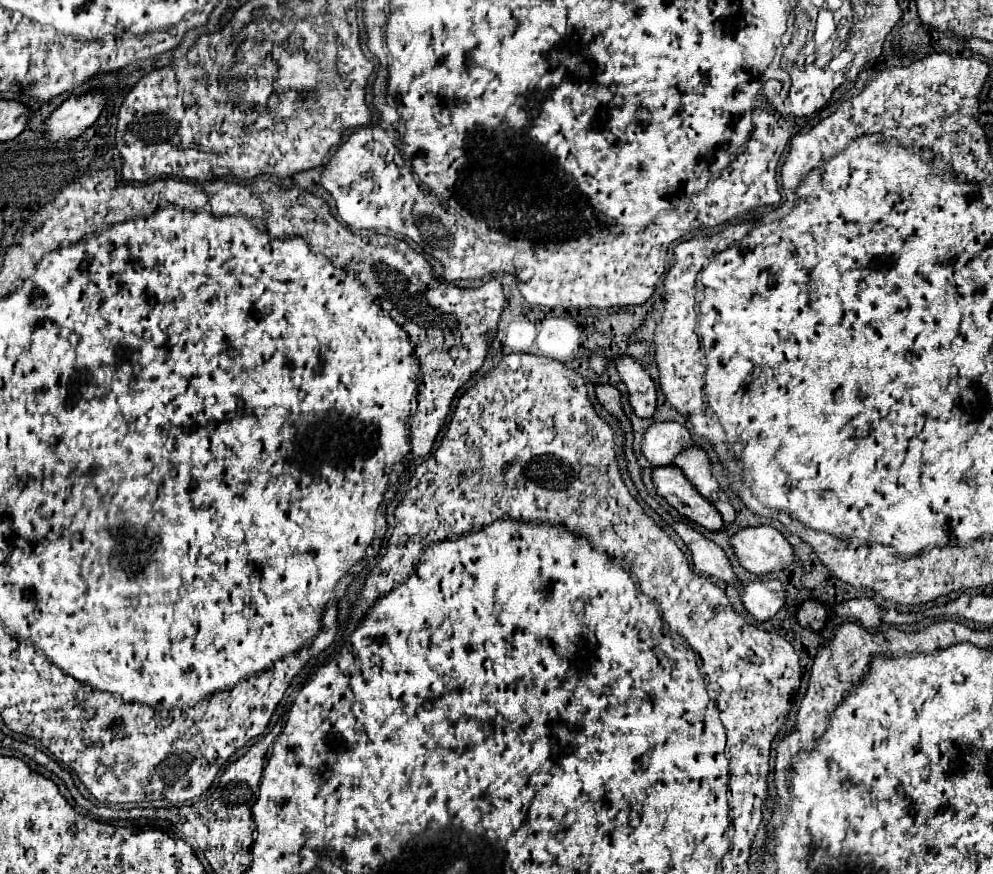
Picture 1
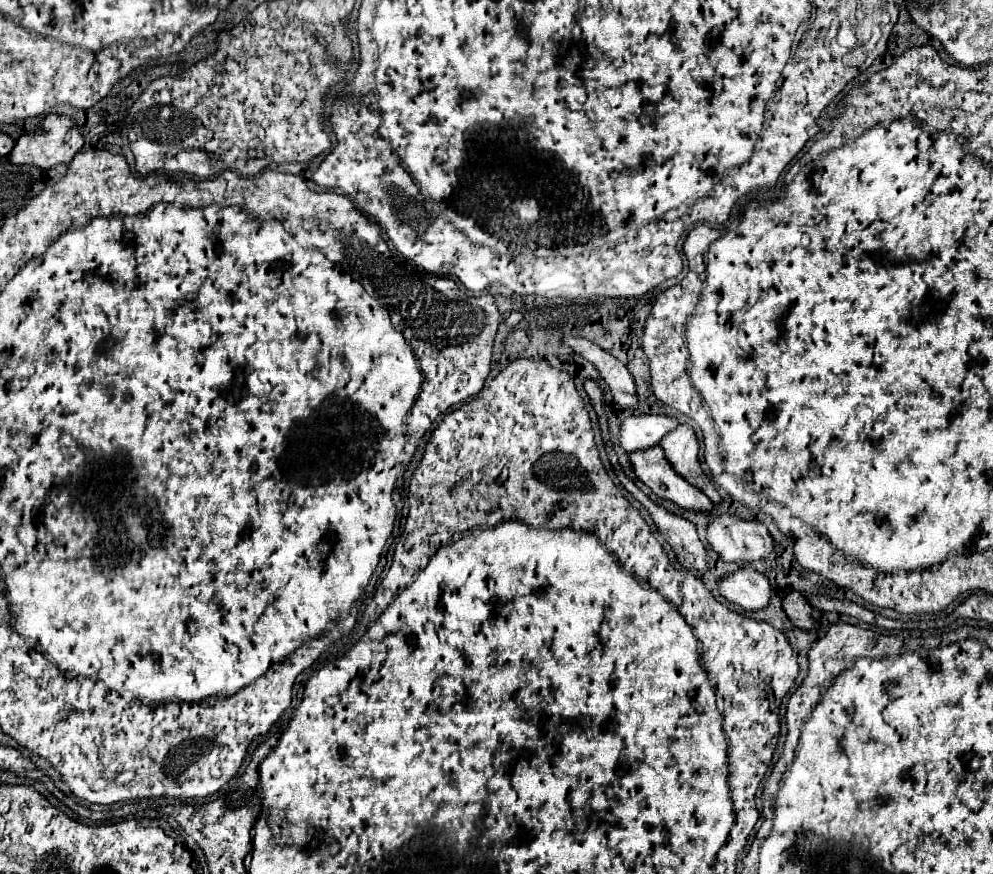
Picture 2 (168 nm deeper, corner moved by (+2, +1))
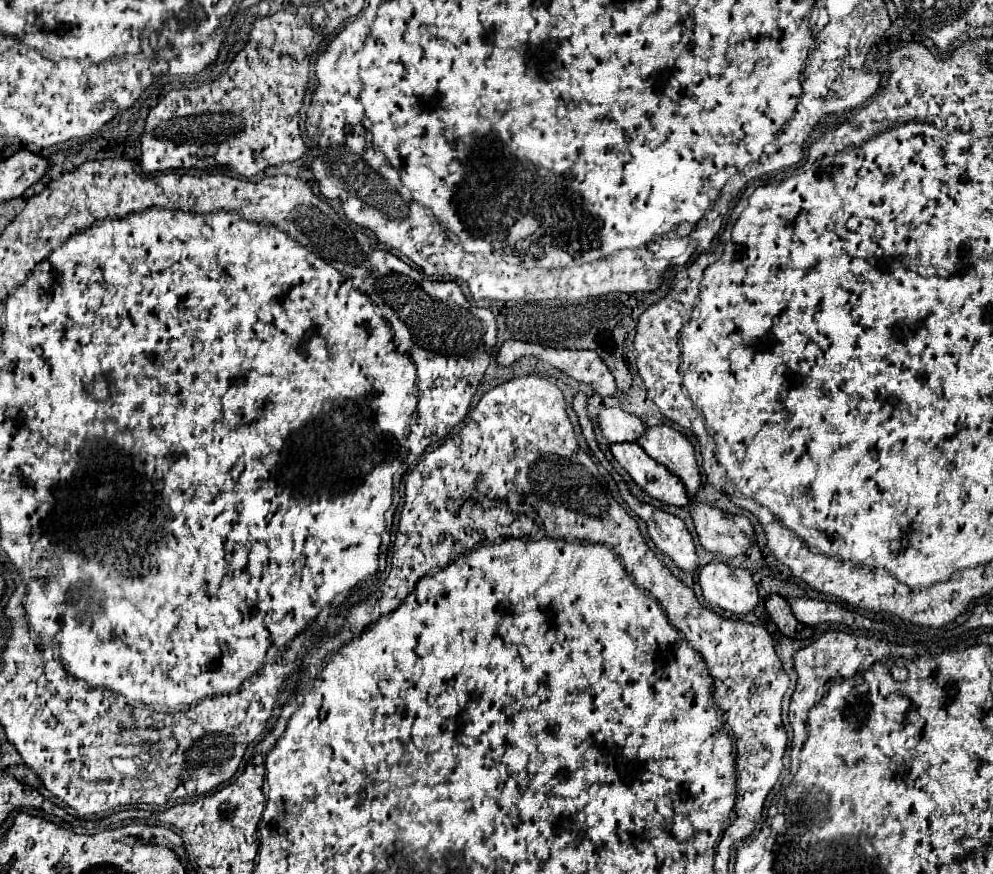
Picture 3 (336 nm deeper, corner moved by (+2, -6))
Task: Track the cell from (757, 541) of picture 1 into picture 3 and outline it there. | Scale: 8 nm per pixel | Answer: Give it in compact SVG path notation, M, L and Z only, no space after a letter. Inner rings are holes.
M687 493L687 497L689 497L689 513L693 517L701 547L705 551L735 557L751 547L755 533L747 517L729 515L717 507L705 505L697 501L695 495L691 493Z

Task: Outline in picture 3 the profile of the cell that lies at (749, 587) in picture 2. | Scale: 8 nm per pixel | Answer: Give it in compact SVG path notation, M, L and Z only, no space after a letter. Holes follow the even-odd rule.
M713 561L699 571L699 585L707 603L737 615L753 611L759 601L757 585L753 583L751 573L719 561Z

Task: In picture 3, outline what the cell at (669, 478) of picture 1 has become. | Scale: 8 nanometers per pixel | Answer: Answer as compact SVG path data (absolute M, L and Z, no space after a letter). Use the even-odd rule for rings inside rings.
M613 443L609 445L609 451L647 495L659 499L665 505L687 505L687 491L679 477L665 471L665 467L645 455L637 443Z

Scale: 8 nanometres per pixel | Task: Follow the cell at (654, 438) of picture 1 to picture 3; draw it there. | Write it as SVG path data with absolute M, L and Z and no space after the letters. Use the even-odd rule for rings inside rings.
M607 407L603 409L599 415L597 415L597 421L599 421L599 427L601 427L601 433L603 437L609 441L609 443L625 443L625 441L637 441L641 437L641 433L645 433L645 423L619 409L619 407Z

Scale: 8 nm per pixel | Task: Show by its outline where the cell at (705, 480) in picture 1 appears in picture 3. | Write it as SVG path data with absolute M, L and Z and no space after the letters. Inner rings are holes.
M667 425L647 427L645 435L637 439L637 445L673 475L677 475L689 493L697 493L701 487L701 475L695 461L695 451L689 439Z

